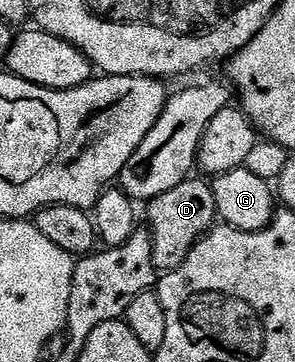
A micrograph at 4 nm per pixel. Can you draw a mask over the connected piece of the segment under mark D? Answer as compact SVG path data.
M188 178L146 205L147 220L153 242L153 262L160 273L172 272L189 254L200 238L211 231L217 220L211 184L206 179Z

